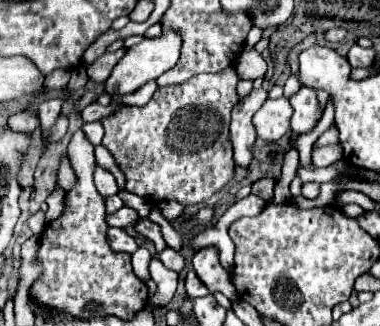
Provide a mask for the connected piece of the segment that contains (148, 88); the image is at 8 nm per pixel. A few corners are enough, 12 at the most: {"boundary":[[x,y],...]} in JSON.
{"boundary":[[151,80],[135,94],[119,96],[115,100],[127,106],[145,106],[157,90]]}

